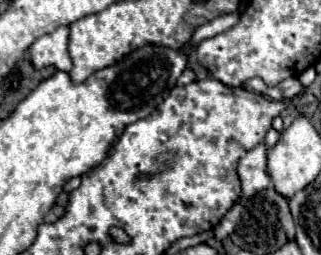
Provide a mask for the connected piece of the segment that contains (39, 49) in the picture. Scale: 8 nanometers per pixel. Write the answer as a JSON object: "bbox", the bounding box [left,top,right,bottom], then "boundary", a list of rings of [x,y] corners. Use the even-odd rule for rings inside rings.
{"bbox":[28,27,72,73],"boundary":[[[58,27],[56,31],[42,35],[34,41],[34,45],[28,51],[36,69],[48,65],[54,65],[56,69],[66,73],[72,69],[72,59],[68,55],[68,33],[68,27]]]}

